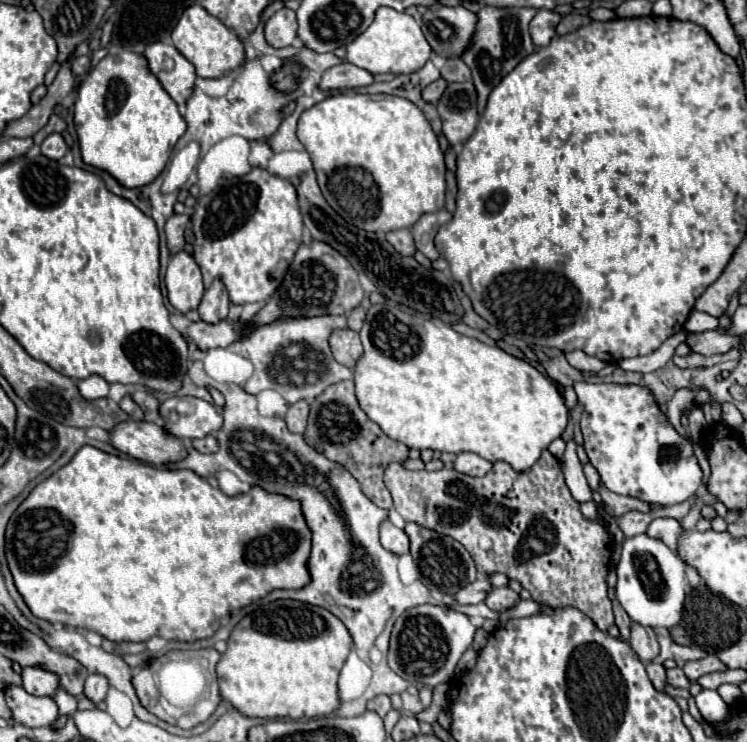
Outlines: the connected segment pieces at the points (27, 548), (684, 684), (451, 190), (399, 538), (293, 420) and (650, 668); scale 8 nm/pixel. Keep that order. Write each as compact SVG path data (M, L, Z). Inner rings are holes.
M83 446L73 460L51 474L47 480L37 484L27 500L17 508L7 524L7 560L15 578L15 586L23 600L37 618L51 624L63 624L71 628L87 628L99 632L103 638L113 642L147 642L153 636L179 642L195 642L211 638L219 628L219 618L229 616L237 608L245 608L273 590L299 590L309 584L309 552L311 552L311 532L305 524L301 512L301 502L289 496L277 496L265 492L265 488L253 486L245 494L227 496L217 486L211 486L205 478L191 470L159 470L151 464L143 464L133 458L121 458L101 452L93 446Z
M681 668L667 670L667 684L671 684L673 688L689 688L691 686L689 678L685 676L685 672Z
M447 172L447 210L449 210L449 212L455 210L455 198L457 198L455 176L453 176L451 172Z
M389 518L381 522L379 534L381 534L381 544L383 544L383 548L387 548L387 550L391 550L391 552L395 552L395 554L405 554L405 552L409 552L409 538L407 538L405 530L393 526Z
M299 400L299 402L291 404L289 410L287 410L287 416L285 416L289 430L303 434L305 428L307 428L307 416L309 416L309 402Z
M655 660L653 662L647 662L645 664L645 670L647 670L647 676L653 682L653 686L657 690L663 690L663 686L665 686L665 668L663 668L663 664L659 664Z

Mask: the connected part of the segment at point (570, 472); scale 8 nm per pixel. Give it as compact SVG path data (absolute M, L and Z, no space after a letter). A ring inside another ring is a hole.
M573 440L567 442L567 450L565 450L565 454L563 454L561 464L563 464L563 474L565 474L567 486L569 486L569 490L571 490L571 496L573 496L579 504L583 504L583 502L593 500L593 492L591 492L591 488L589 488L589 484L587 484L587 480L585 480L583 466L581 466L581 462L579 462L579 458L577 458L575 448L577 448L577 444L575 444Z

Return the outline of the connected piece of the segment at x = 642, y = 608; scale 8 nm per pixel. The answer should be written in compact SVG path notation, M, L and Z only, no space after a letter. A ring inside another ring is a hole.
M637 534L623 542L623 552L617 562L617 600L633 622L643 626L673 628L681 620L685 602L685 564L661 540L647 534Z

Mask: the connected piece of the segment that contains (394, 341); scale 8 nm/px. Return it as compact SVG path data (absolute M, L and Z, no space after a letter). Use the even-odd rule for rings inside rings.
M371 304L367 308L367 318L365 318L365 324L361 328L361 342L363 342L363 356L357 360L357 366L355 366L355 392L357 392L357 400L359 400L359 406L363 408L363 412L393 440L399 440L403 444L407 444L409 448L417 448L417 450L423 450L423 448L431 448L431 450L439 450L439 452L453 452L453 454L459 454L459 452L473 452L473 454L479 454L481 458L489 460L489 462L507 462L513 470L517 472L527 472L539 458L541 458L541 452L549 448L549 444L557 438L561 438L561 434L565 432L567 428L567 422L569 422L569 408L565 404L565 398L559 390L559 386L549 380L547 376L543 376L537 368L533 368L531 364L527 364L525 360L519 360L507 352L503 352L501 348L497 346L489 346L477 338L469 338L469 336L463 336L459 332L455 332L451 326L447 324L437 324L437 322L429 322L429 320L423 320L419 316L411 316L403 310L399 310L397 306L383 306L383 304Z

